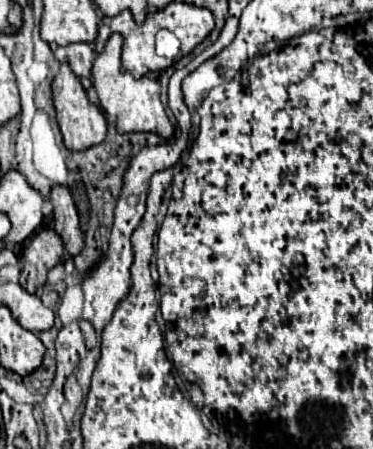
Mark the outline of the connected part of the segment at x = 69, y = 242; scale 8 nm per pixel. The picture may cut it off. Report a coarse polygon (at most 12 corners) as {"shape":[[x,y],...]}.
{"shape":[[67,186],[49,196],[55,230],[65,250],[77,256],[85,242]]}

